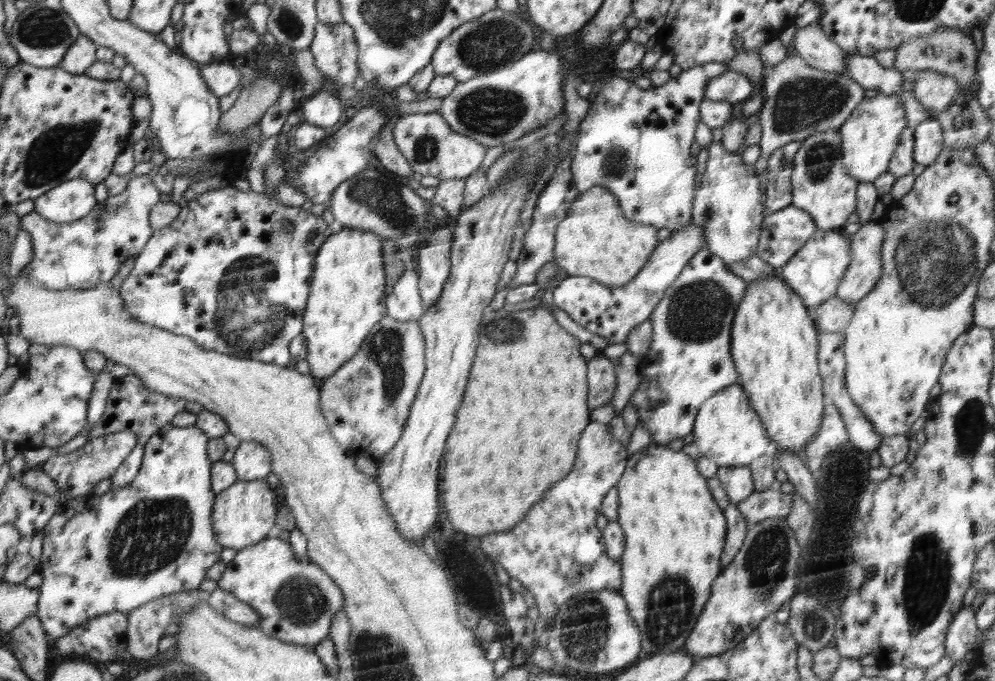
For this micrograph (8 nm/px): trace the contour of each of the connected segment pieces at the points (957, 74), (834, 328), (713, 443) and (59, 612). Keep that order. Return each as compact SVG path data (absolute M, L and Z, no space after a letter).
M940 27L930 34L915 36L914 39L907 40L896 48L896 52L894 68L900 72L908 68L919 71L928 69L953 76L959 86L973 84L973 80L975 80L979 54L976 51L972 36L960 29Z
M832 297L820 302L820 306L811 311L818 331L823 333L843 332L853 317L855 304L844 302L838 297Z
M739 382L731 385L732 388L726 388L718 394L712 395L712 400L707 400L702 404L695 418L695 426L692 431L695 438L693 442L698 450L704 456L714 459L716 468L746 466L759 456L771 454L776 448L775 444L769 439L760 417L749 403L749 395L744 392L743 386Z
M172 423L162 426L156 434L153 434L143 445L143 461L133 481L122 488L112 488L103 495L92 493L88 496L77 496L68 498L58 490L55 480L52 480L40 467L25 470L20 475L21 483L25 487L33 488L34 491L45 492L55 498L55 503L59 504L59 510L56 511L54 518L44 528L43 532L43 551L40 561L40 574L42 575L42 586L38 588L38 611L37 616L41 621L41 626L45 634L59 639L68 635L68 632L75 630L80 625L87 623L88 620L95 619L96 616L107 615L108 612L135 611L136 608L143 607L144 604L151 603L152 600L162 599L164 596L175 595L176 592L190 592L199 589L202 580L207 577L207 572L215 563L218 563L223 545L215 540L214 521L211 515L214 514L215 491L211 488L211 467L213 463L209 461L207 455L207 442L210 437L203 429L196 426L177 427Z

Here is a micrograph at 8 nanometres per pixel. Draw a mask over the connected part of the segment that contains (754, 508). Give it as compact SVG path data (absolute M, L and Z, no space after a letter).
M770 487L762 492L754 491L737 508L742 511L751 526L771 518L784 518L792 508L792 494L784 493L779 487Z

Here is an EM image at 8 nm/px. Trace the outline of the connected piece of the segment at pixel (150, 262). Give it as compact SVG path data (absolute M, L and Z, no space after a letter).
M280 152L266 165L268 170L264 170L264 185L266 185L266 192L264 193L242 192L242 190L237 190L234 185L229 184L225 188L208 190L194 200L183 202L177 218L163 229L155 230L151 238L148 239L146 247L134 259L134 267L119 291L124 303L126 303L126 310L135 316L136 320L142 320L146 324L154 324L158 328L180 335L190 336L196 344L203 345L203 348L211 349L214 352L228 353L230 356L240 356L243 359L254 358L254 360L262 362L274 360L280 366L288 366L288 362L292 358L288 352L288 344L295 336L303 334L303 316L306 314L311 278L315 271L319 249L323 247L325 240L334 234L335 228L328 225L322 219L322 215L315 216L310 213L310 210L304 210L301 206L284 205L276 199L274 189L285 182L282 180L285 166L282 164Z

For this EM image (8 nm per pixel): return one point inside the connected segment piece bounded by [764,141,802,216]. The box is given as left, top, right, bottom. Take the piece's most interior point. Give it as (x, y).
(778, 195)

